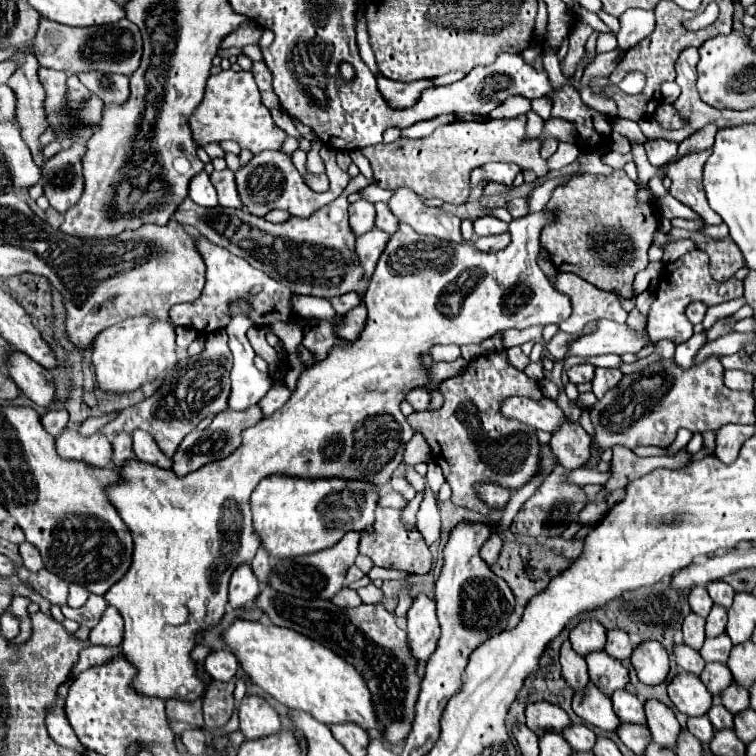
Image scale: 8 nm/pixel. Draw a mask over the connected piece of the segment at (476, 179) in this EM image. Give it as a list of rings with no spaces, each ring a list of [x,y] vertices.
[[[488,163],[484,167],[474,169],[472,185],[478,185],[482,179],[492,179],[492,181],[498,181],[502,185],[512,185],[520,171],[522,169],[514,163]]]

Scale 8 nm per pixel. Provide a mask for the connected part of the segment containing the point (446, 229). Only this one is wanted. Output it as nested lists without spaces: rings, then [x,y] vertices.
[[[398,187],[388,205],[400,223],[410,225],[420,235],[432,235],[446,241],[462,241],[460,219],[454,213],[444,213],[440,207],[424,205],[424,199],[408,187]]]

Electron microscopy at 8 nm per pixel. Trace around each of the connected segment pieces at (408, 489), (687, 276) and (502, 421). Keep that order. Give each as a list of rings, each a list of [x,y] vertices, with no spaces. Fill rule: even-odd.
[[[394,475],[390,483],[392,483],[392,487],[394,487],[396,491],[400,491],[406,499],[412,499],[412,497],[416,495],[416,489],[408,483],[408,479],[406,479],[404,475]]]
[[[692,249],[686,255],[682,255],[678,261],[664,265],[660,283],[656,289],[656,299],[652,301],[652,307],[648,311],[648,325],[646,325],[648,335],[652,341],[670,339],[676,345],[680,345],[694,335],[692,325],[684,317],[684,309],[688,303],[702,301],[704,305],[718,305],[718,303],[724,303],[730,299],[738,299],[738,297],[742,297],[742,293],[744,293],[744,283],[736,277],[730,277],[724,283],[714,281],[708,273],[708,255],[700,249]]]
[[[494,351],[478,357],[478,371],[468,365],[460,375],[442,381],[440,389],[444,395],[442,409],[412,413],[408,417],[408,423],[414,431],[426,437],[436,463],[442,467],[446,481],[452,485],[452,502],[458,507],[478,511],[490,521],[498,523],[502,519],[504,509],[484,505],[484,501],[476,497],[474,485],[494,483],[498,487],[516,491],[540,473],[542,445],[536,437],[536,429],[516,419],[506,419],[500,413],[500,405],[508,397],[520,395],[532,397],[534,401],[542,399],[540,385],[538,381],[530,379],[524,371],[512,367],[506,357],[506,351]],[[514,435],[518,435],[516,443],[502,443]]]

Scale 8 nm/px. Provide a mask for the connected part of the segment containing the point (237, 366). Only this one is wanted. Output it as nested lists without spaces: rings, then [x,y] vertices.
[[[232,305],[232,321],[230,325],[226,327],[226,333],[228,333],[228,345],[230,345],[230,351],[234,355],[234,367],[232,367],[232,395],[230,395],[230,401],[228,401],[228,407],[230,409],[248,409],[248,405],[256,405],[272,387],[272,377],[268,373],[262,373],[254,367],[254,349],[252,345],[248,343],[248,337],[246,337],[246,331],[252,327],[252,321],[248,321],[248,317],[244,315],[244,311],[248,309],[248,305]]]

